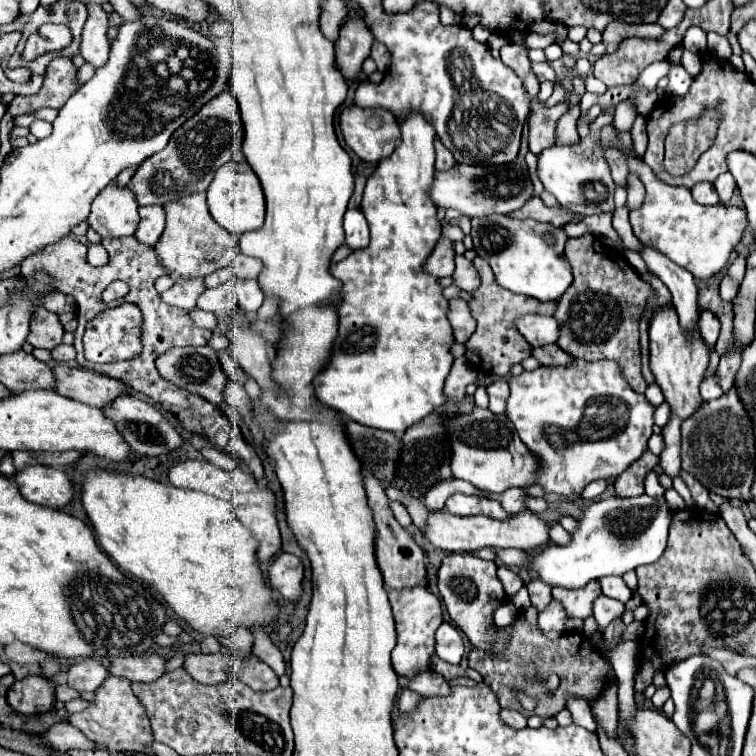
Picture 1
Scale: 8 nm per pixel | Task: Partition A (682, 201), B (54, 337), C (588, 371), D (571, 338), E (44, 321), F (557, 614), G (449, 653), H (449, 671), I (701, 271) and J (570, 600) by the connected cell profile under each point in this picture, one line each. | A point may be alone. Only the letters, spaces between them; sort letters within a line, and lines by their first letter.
A I
B E
C
D
F
G
H
J

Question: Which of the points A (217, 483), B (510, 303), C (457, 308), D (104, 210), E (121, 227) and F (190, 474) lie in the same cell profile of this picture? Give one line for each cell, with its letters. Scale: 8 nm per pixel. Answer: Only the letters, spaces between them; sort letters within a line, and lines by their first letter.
A F
B
C
D E

